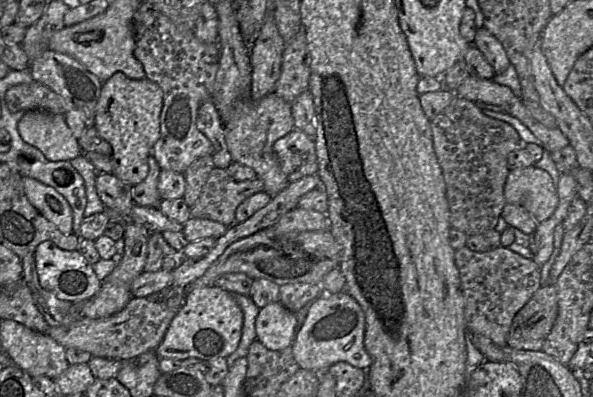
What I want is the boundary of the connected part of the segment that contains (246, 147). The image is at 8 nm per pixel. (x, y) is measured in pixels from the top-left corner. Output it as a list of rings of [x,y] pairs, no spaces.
[[[275,92],[257,101],[250,98],[239,101],[225,126],[226,144],[233,160],[252,168],[263,181],[265,191],[271,196],[278,194],[290,184],[288,174],[282,169],[273,146],[294,129],[291,104]]]

